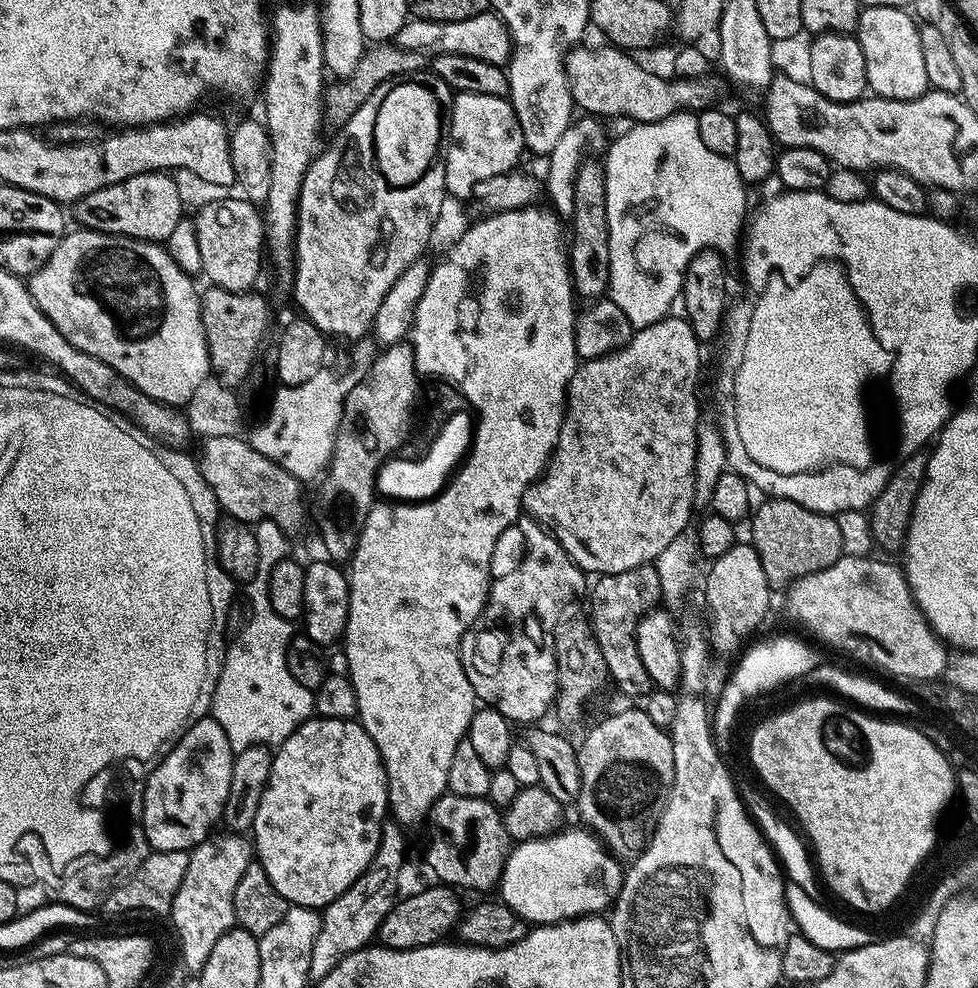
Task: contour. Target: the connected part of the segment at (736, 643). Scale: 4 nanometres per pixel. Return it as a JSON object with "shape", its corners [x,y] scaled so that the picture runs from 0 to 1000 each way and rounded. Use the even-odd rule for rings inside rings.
{"shape":[[[753,550],[749,555],[742,557],[742,561],[727,568],[726,574],[728,576],[720,587],[720,611],[724,614],[724,651],[733,665],[752,665],[766,651],[765,643],[784,626],[791,595],[786,591],[783,577],[779,577],[779,569],[768,550]]]}

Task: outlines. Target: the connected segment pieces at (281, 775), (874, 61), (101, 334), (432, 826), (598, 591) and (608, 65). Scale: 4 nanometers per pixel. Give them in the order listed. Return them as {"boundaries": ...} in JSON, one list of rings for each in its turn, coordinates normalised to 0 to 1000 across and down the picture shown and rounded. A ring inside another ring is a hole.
{"boundaries":[[[[316,727],[281,758],[276,787],[256,839],[261,869],[296,916],[330,921],[376,880],[398,822],[393,769],[378,743],[363,728]]],[[[884,7],[873,35],[881,47],[881,55],[885,55],[885,79],[895,96],[907,101],[934,101],[950,92],[941,29],[924,8]]],[[[71,234],[55,253],[55,257],[51,257],[49,264],[34,279],[28,280],[29,296],[35,302],[39,314],[43,314],[43,318],[47,318],[47,322],[51,322],[51,326],[55,326],[55,330],[63,338],[63,342],[67,342],[67,346],[72,346],[80,354],[84,354],[104,366],[108,366],[108,370],[112,370],[121,379],[125,379],[125,383],[129,383],[134,389],[141,391],[141,395],[145,395],[145,399],[149,399],[167,409],[191,410],[202,391],[215,381],[213,347],[209,341],[209,331],[204,321],[206,297],[202,291],[200,296],[199,289],[196,288],[197,280],[188,276],[179,267],[179,263],[172,256],[171,250],[165,249],[163,246],[151,246],[148,243],[135,242],[131,239],[110,238],[106,235],[79,234]]],[[[455,804],[446,811],[436,827],[438,838],[438,879],[449,894],[463,900],[484,899],[499,903],[511,894],[515,874],[526,851],[515,838],[512,819],[502,814],[502,809],[490,806],[476,808]]],[[[657,571],[655,575],[640,577],[627,583],[615,582],[610,586],[613,588],[605,595],[603,627],[607,646],[611,646],[611,654],[616,654],[616,666],[620,666],[623,689],[627,693],[630,691],[631,698],[642,704],[658,704],[669,696],[665,682],[661,682],[661,674],[656,674],[650,649],[655,626],[676,610],[677,583],[669,576],[667,571]]],[[[628,47],[613,50],[586,48],[577,59],[577,70],[583,83],[586,106],[594,114],[610,119],[639,117],[642,123],[651,126],[673,123],[691,113],[729,108],[736,93],[735,83],[727,79],[679,80],[661,74],[641,52]]]]}

